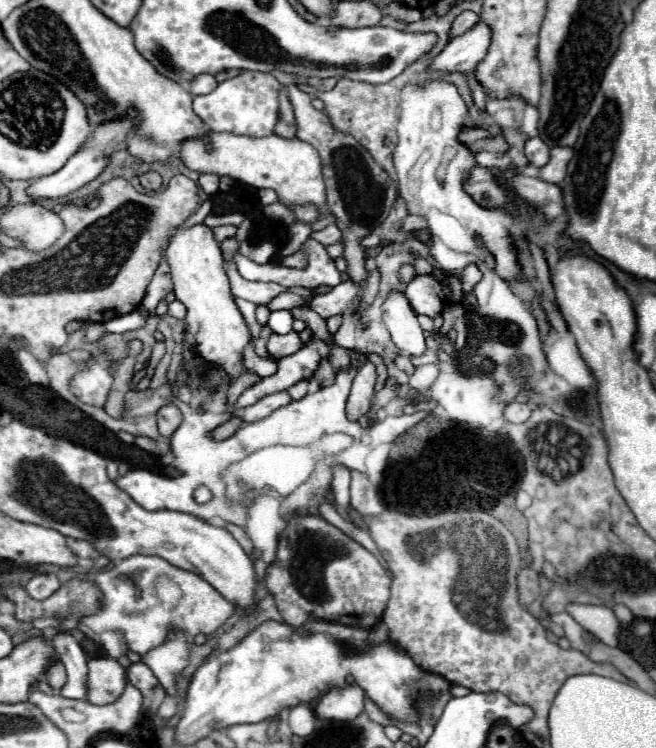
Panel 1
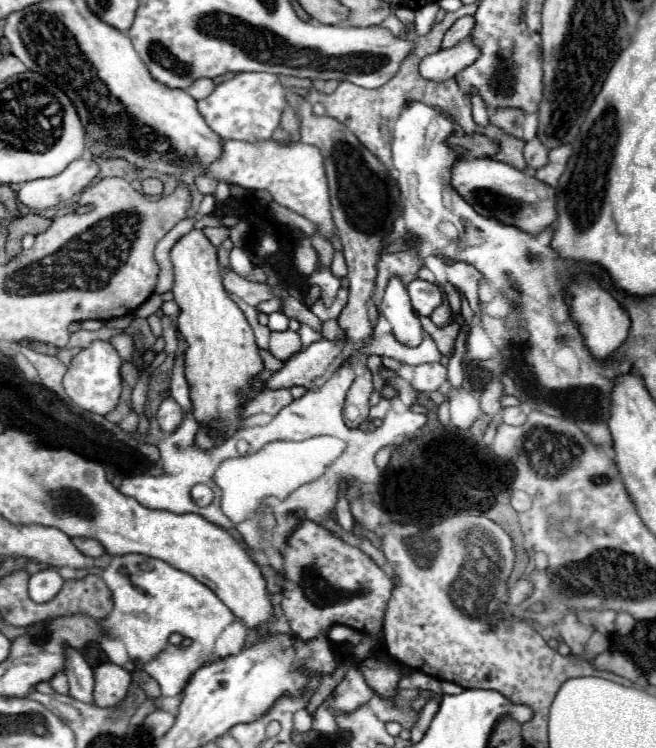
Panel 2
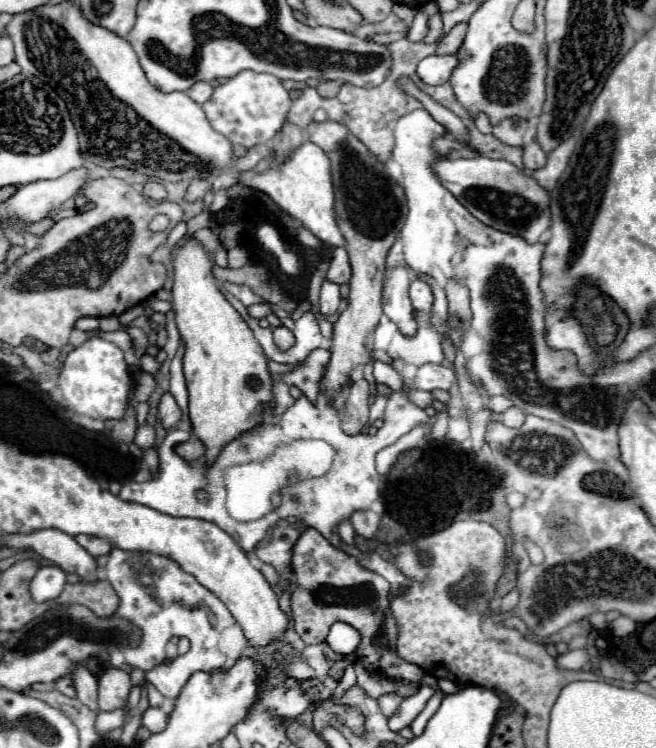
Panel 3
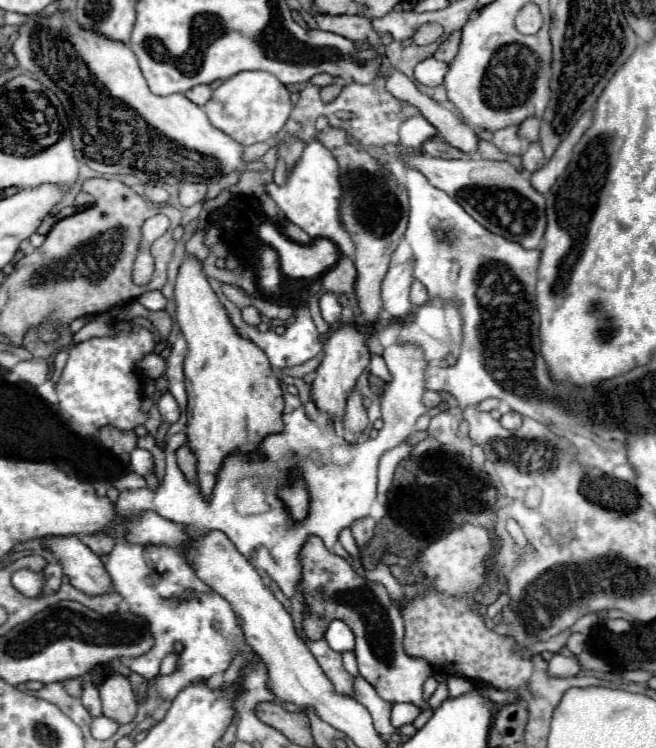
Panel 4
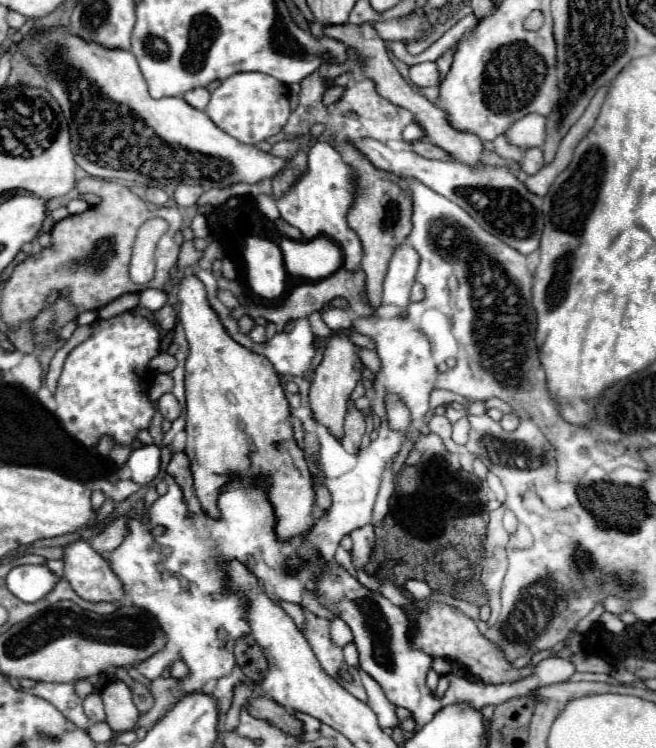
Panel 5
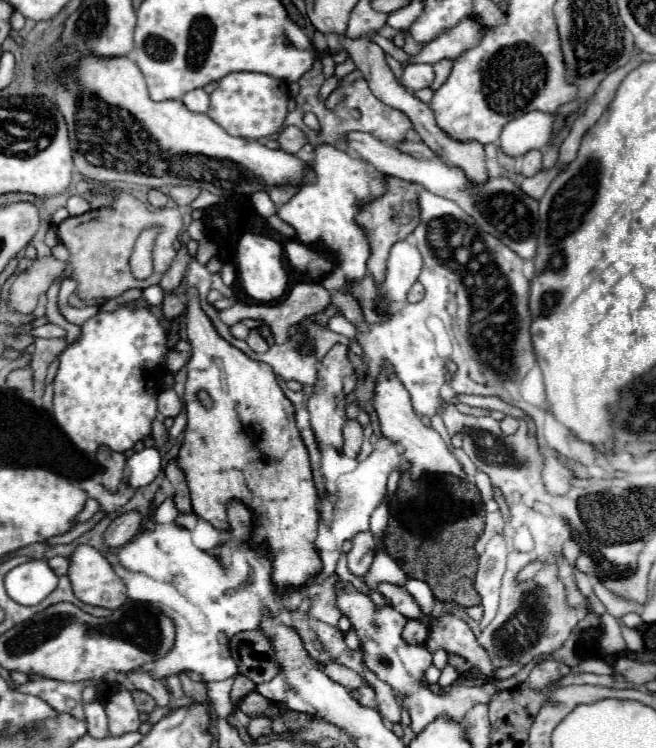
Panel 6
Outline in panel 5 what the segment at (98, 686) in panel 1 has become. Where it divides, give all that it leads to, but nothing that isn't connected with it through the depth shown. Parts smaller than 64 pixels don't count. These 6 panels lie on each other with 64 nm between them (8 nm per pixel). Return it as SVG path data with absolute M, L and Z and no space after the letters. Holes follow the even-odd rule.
M112 682L102 690L102 702L106 708L106 722L112 732L134 730L140 718L138 708L132 702L132 692L124 682Z

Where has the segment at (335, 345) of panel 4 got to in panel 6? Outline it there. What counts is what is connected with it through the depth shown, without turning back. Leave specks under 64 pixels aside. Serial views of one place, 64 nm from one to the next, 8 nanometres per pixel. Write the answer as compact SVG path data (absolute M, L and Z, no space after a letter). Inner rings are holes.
M336 344L324 358L322 366L318 370L318 382L316 382L316 394L308 400L308 412L310 412L310 428L314 432L314 438L318 446L330 446L338 452L342 452L342 428L346 424L344 416L344 396L352 392L356 384L356 374L346 366L346 346ZM322 390L322 394L320 394Z

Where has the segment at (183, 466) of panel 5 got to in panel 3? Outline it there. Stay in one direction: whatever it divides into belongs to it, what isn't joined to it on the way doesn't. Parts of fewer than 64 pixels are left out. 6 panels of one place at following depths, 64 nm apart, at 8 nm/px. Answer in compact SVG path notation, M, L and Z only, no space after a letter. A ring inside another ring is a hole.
M190 436L190 440L184 442L184 444L180 444L176 450L178 450L178 454L180 454L184 460L188 460L188 462L198 462L198 460L204 456L204 446L202 446L202 442L196 440L194 436Z

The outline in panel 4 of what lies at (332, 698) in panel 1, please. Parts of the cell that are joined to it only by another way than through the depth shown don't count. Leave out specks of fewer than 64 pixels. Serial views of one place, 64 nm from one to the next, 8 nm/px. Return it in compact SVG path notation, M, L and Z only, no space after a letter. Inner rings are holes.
M310 538L304 544L300 562L304 570L302 594L310 610L310 616L304 618L306 636L310 640L320 638L326 632L326 626L340 618L356 636L356 660L360 676L364 676L384 700L392 704L408 702L418 706L420 712L426 712L428 700L424 700L422 694L424 680L430 676L432 666L426 660L408 656L404 652L404 618L400 616L400 608L388 598L384 586L360 578L346 560L328 552L320 538Z

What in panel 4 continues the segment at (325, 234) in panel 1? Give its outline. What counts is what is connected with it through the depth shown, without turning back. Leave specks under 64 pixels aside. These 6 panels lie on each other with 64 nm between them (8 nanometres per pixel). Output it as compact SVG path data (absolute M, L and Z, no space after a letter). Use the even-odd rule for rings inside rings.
M342 256L338 260L338 264L322 276L320 294L324 294L324 292L346 294L350 304L352 304L352 308L354 308L354 312L358 312L358 300L356 300L354 288L356 288L356 266L354 266L352 260Z

